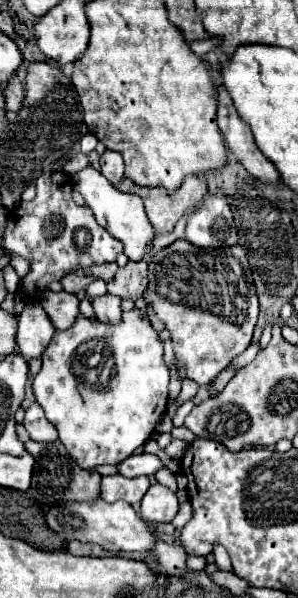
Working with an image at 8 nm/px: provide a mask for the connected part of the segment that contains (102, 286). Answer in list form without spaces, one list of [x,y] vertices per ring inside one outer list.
[[[102,279],[94,280],[86,289],[87,299],[103,296],[107,293],[106,283]]]

